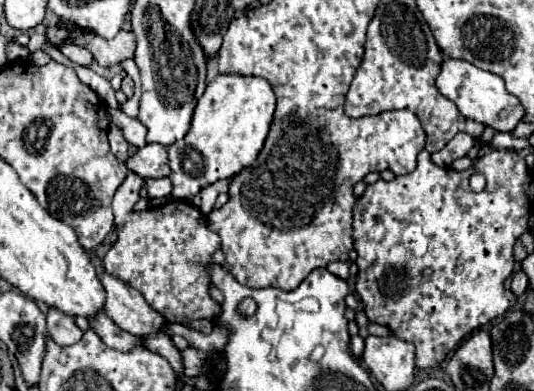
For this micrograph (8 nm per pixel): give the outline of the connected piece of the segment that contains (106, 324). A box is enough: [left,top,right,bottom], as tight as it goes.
[90,315,142,351]

